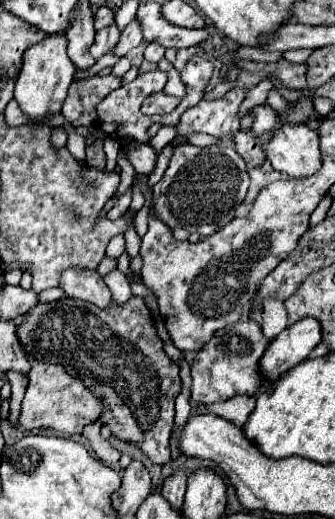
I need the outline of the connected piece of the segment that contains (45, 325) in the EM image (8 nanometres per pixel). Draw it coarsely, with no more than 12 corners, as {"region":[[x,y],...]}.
{"region":[[142,299],[38,303],[18,337],[170,461],[180,367]]}

